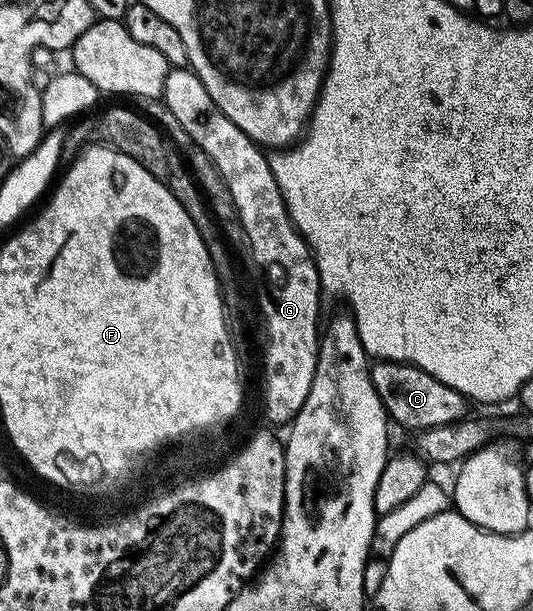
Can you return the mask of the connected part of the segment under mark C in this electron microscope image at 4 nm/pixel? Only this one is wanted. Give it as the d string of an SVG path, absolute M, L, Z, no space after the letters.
M377 361L372 364L369 376L375 385L375 393L379 393L379 401L383 401L385 414L396 426L398 423L401 427L410 427L410 432L416 433L466 418L465 396L443 385L443 381L431 377L431 373L423 369L412 367L409 363Z

